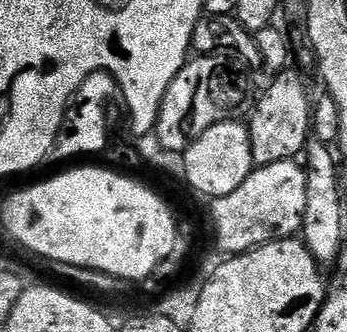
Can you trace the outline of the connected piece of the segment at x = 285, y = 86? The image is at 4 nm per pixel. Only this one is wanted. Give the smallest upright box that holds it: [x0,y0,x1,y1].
[246,71,314,167]

